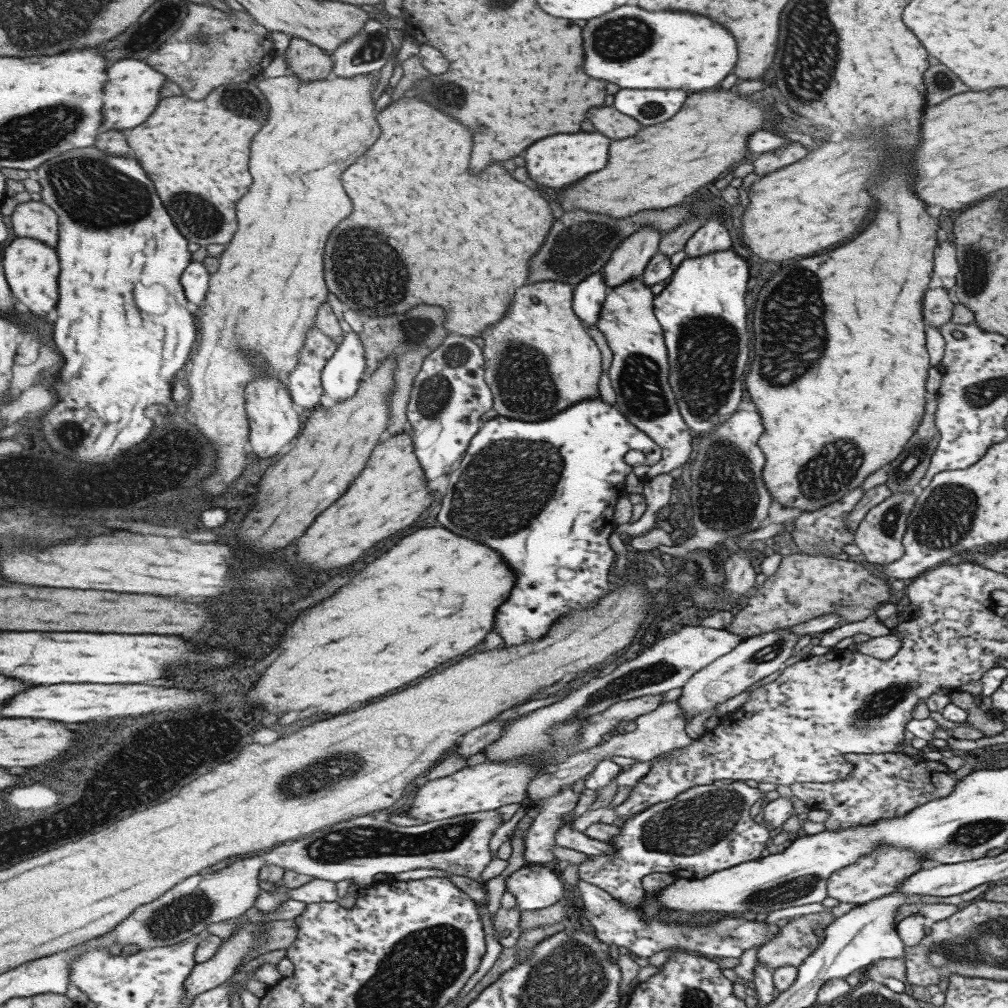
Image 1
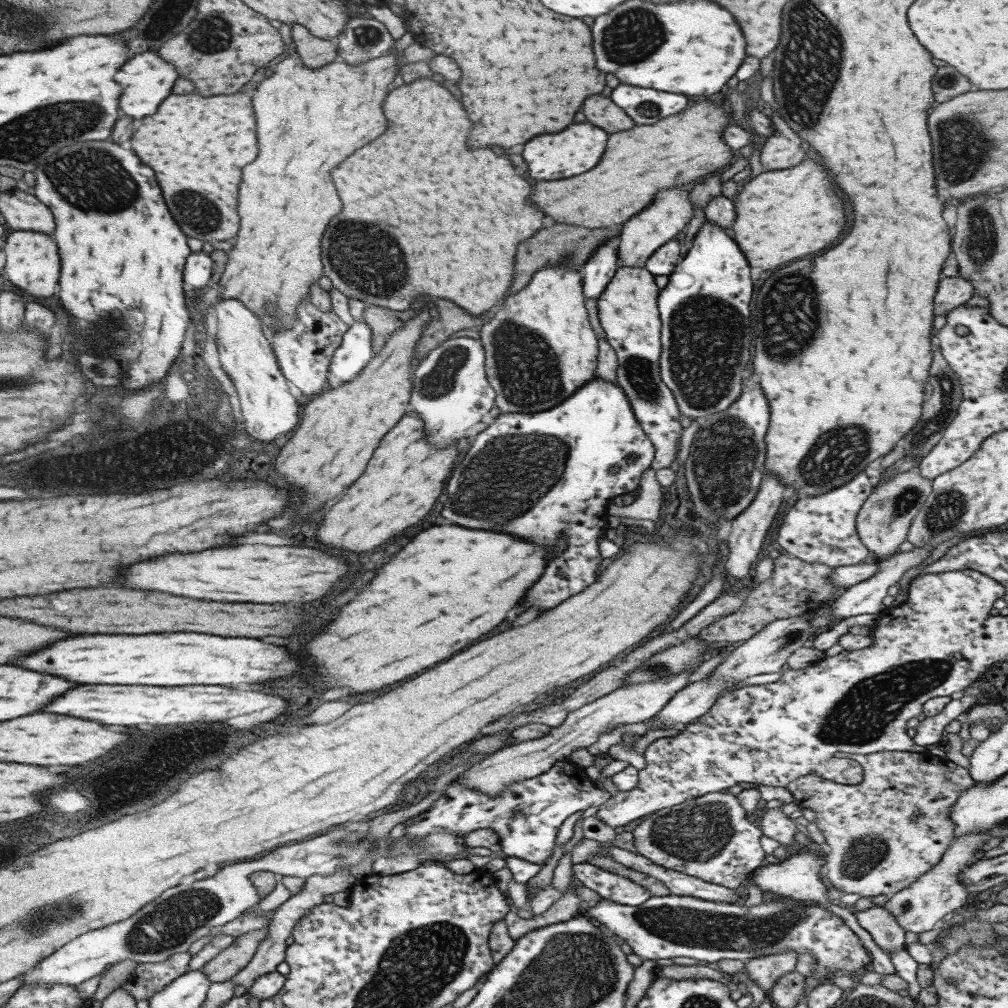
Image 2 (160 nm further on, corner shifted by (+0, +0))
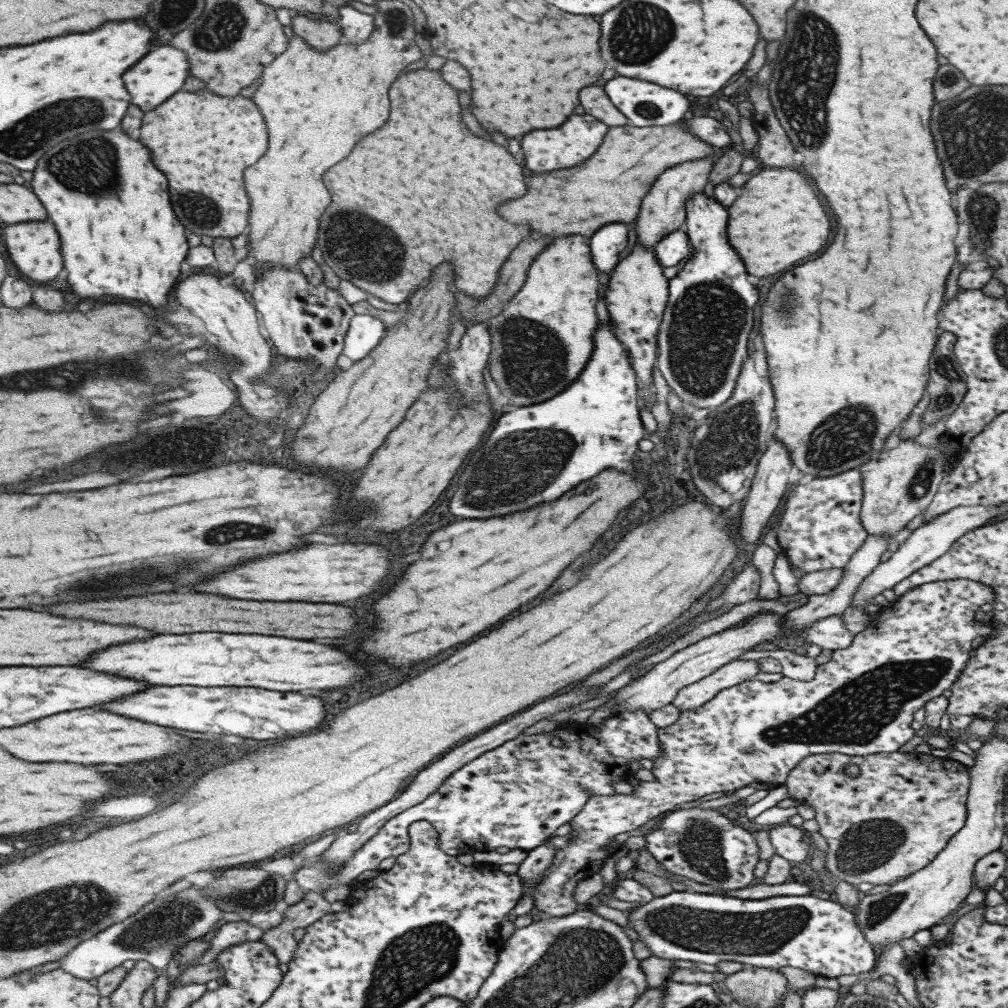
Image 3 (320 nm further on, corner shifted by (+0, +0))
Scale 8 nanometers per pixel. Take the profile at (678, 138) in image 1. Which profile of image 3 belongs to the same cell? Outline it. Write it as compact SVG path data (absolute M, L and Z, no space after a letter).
M679 122L671 126L653 126L653 128L633 128L633 126L609 128L599 148L593 152L593 156L589 156L587 162L583 162L581 166L573 166L569 170L533 174L527 180L525 194L521 198L503 202L497 208L497 214L501 214L501 218L513 224L529 224L529 228L539 236L557 238L557 236L564 237L565 234L581 235L587 239L607 222L633 224L640 209L639 200L645 196L651 182L665 168L712 155L711 144L687 134Z

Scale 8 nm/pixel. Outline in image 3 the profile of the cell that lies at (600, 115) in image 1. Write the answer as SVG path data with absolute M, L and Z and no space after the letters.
M585 86L579 90L579 104L585 108L587 114L595 116L597 120L605 122L607 126L623 126L625 116L607 100L599 86Z

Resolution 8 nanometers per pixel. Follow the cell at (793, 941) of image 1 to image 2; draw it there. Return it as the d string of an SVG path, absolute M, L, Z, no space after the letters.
M784 950L779 954L760 956L744 962L742 971L767 995L777 979L794 971L797 954L794 950Z

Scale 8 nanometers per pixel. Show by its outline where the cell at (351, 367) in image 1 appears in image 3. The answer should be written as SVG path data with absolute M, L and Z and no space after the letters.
M354 314L349 319L340 354L347 357L351 361L351 364L359 362L361 358L367 357L367 354L370 354L370 350L373 350L379 344L383 335L384 322L381 322L381 319L372 317L371 315Z

